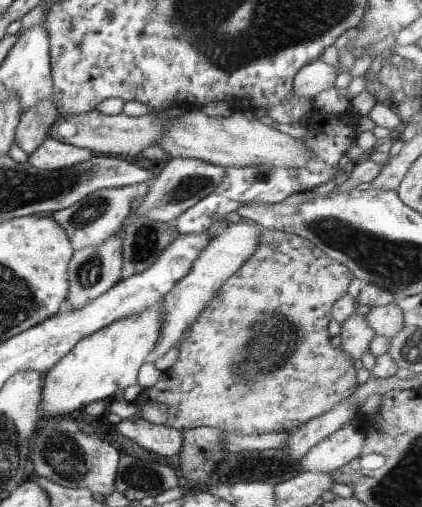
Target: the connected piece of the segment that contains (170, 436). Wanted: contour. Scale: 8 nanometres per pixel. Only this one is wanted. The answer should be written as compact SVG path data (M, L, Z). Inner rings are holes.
M140 417L123 418L116 424L120 435L132 439L136 445L164 457L178 455L183 444L182 431L164 424L148 423Z

